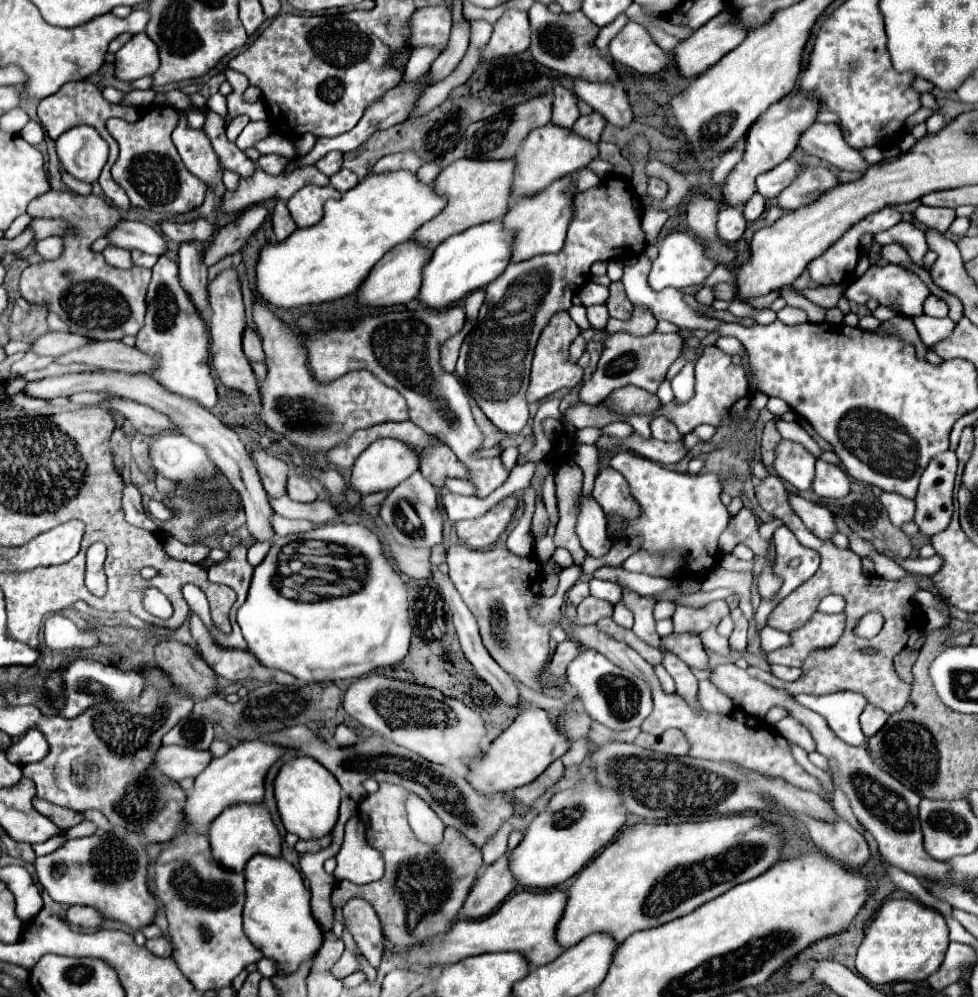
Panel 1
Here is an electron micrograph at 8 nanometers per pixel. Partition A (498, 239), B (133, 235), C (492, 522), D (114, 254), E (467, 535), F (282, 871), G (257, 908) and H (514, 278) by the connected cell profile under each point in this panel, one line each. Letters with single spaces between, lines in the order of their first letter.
A
B
C E
D
F G
H

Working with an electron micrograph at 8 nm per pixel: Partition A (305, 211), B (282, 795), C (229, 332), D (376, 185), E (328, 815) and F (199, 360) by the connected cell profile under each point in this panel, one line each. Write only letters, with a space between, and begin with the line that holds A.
A
B E
C
D
F

